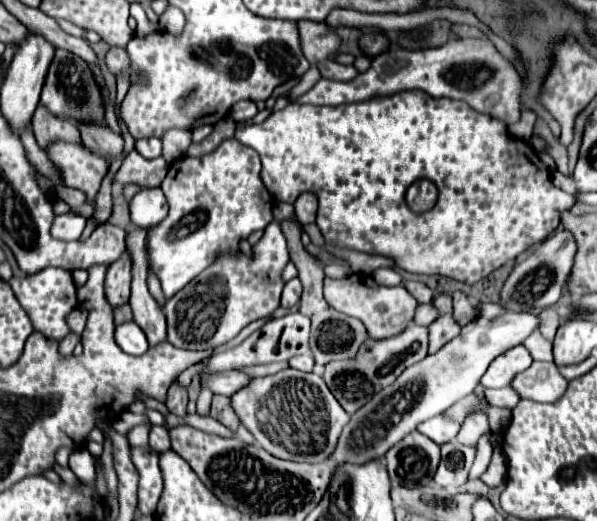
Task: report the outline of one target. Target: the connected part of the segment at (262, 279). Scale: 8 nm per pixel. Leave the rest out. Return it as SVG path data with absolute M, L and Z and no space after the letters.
M271 222L265 228L263 238L253 246L253 256L241 252L219 256L213 266L205 268L163 306L169 322L169 342L183 350L209 350L235 338L247 324L269 316L279 306L281 290L285 286L281 270L287 262L287 242L277 222Z

